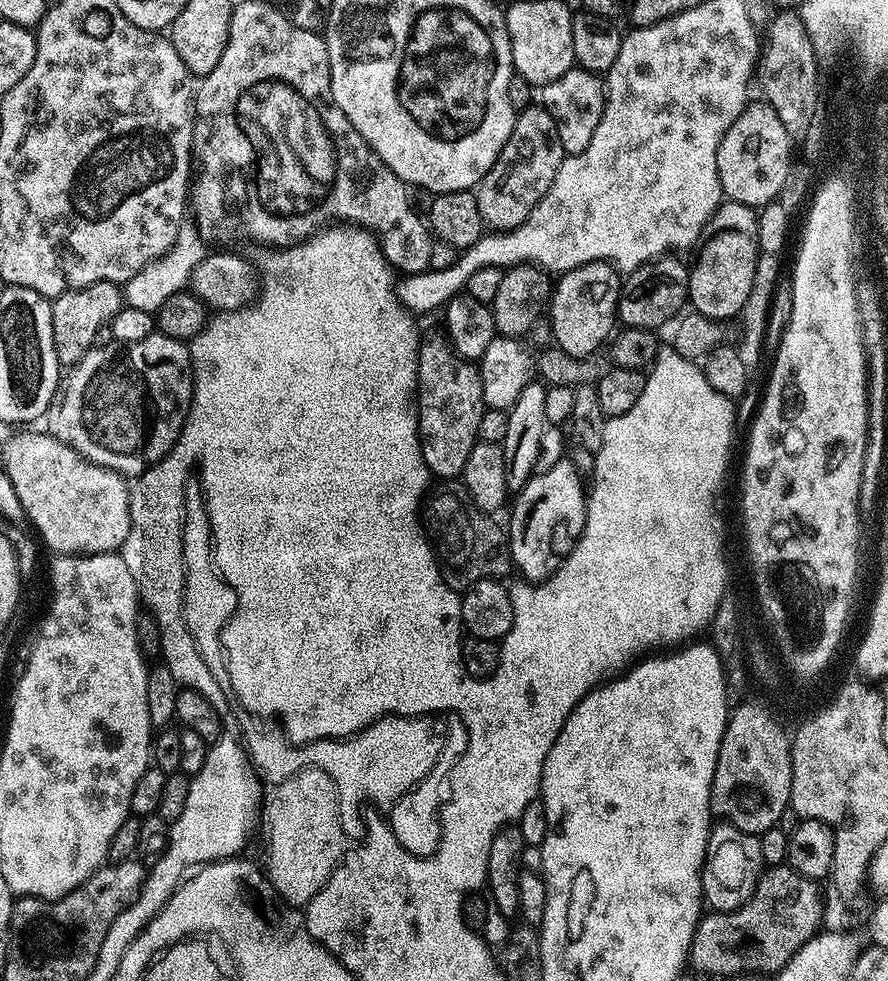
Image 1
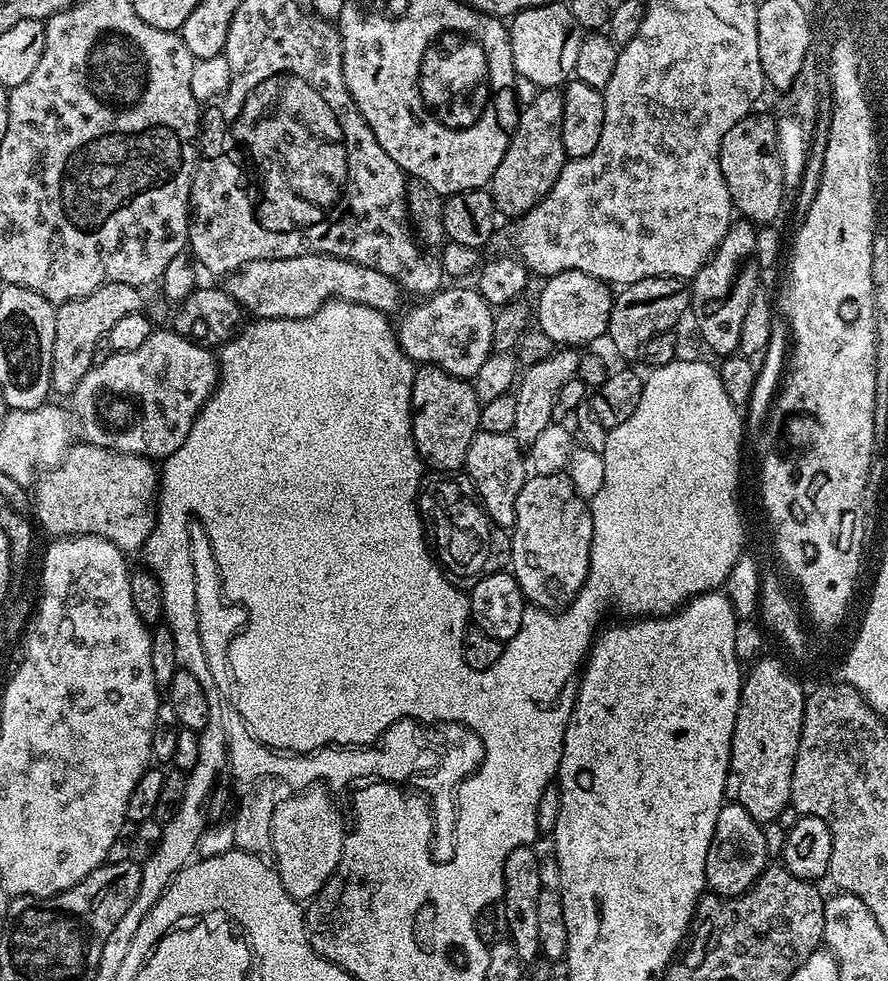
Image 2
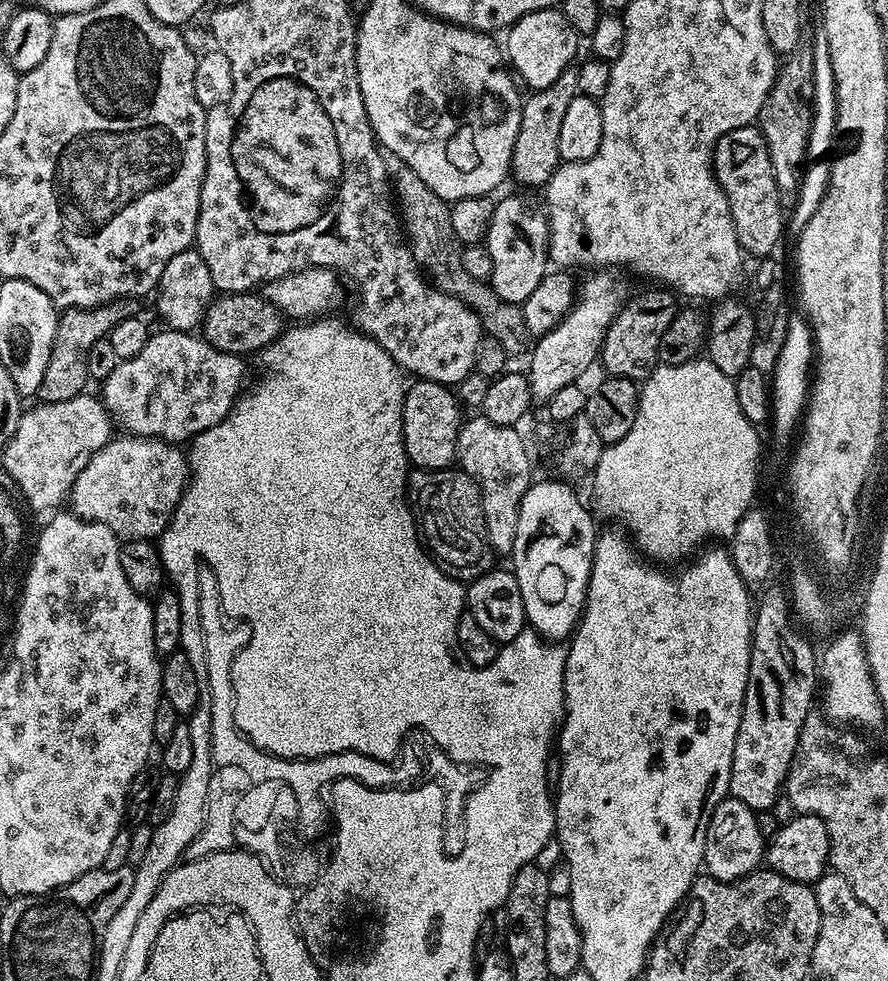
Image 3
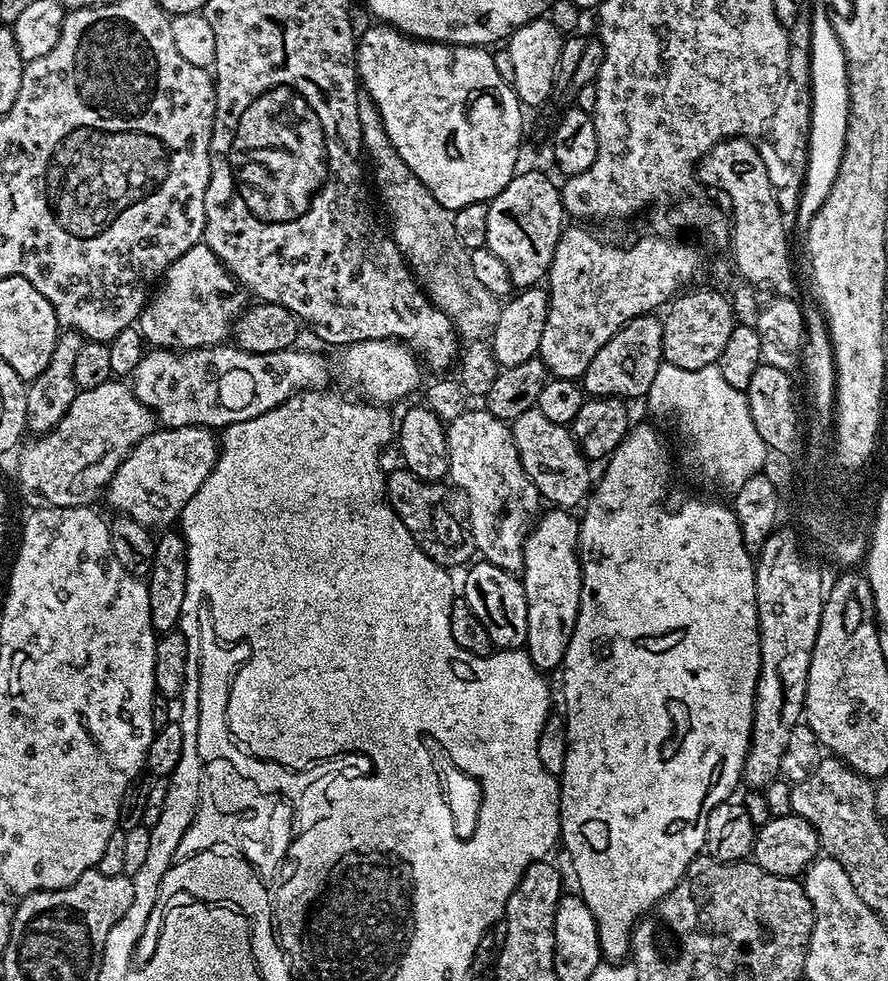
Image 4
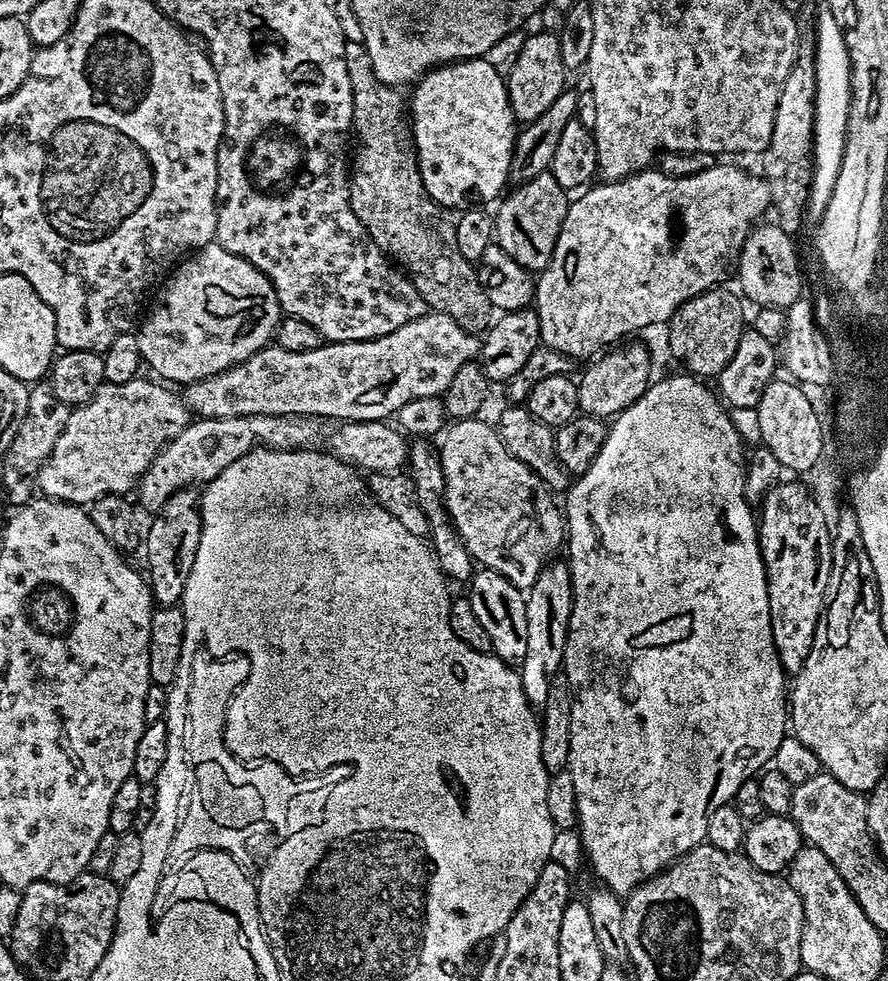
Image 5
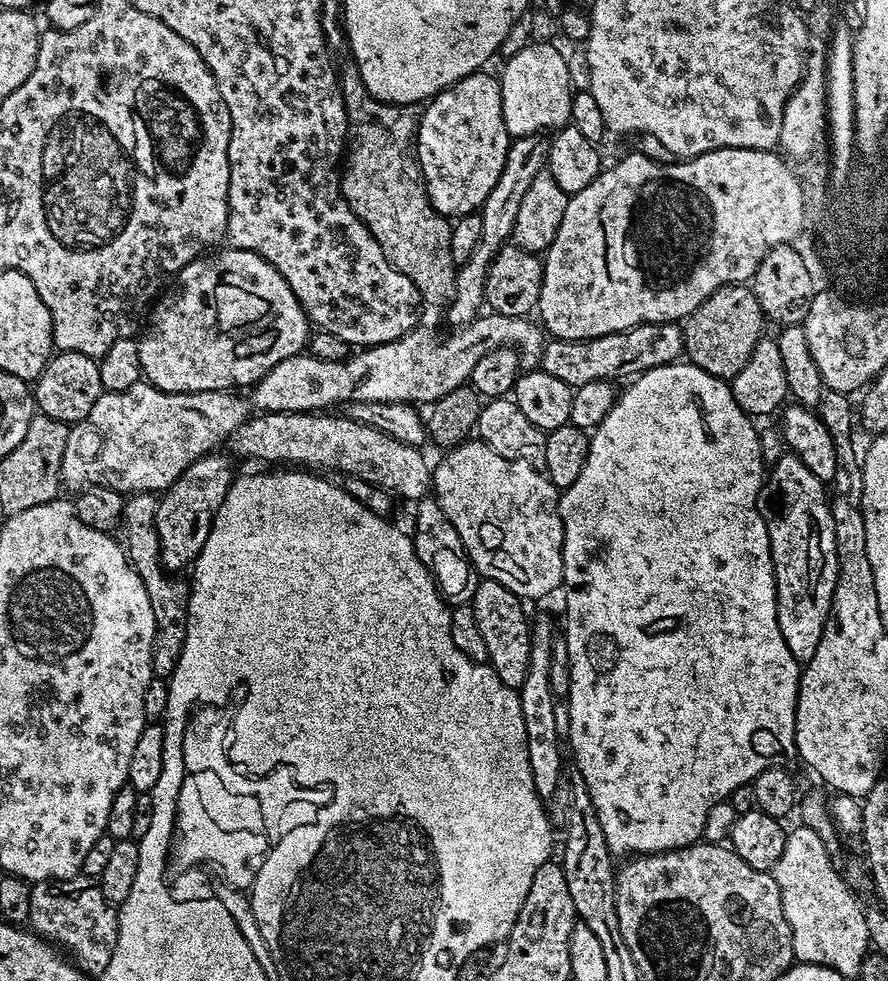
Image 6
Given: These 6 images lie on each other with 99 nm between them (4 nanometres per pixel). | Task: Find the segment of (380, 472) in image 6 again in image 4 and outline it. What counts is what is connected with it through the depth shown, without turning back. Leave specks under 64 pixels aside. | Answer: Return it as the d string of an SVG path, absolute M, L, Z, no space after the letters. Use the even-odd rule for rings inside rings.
M198 426L177 428L157 427L142 442L138 442L132 453L118 466L114 478L110 478L106 489L108 504L117 508L117 513L142 522L142 526L160 530L160 512L174 512L166 518L169 526L179 521L182 510L198 494L202 482L214 470L220 456L218 436L213 429Z

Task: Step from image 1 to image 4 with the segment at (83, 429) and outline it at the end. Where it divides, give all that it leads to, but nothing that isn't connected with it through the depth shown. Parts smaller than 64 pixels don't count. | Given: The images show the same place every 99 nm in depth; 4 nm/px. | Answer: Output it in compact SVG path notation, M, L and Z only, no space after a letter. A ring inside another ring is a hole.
M227 343L215 344L213 348L187 350L152 348L145 351L142 362L138 362L138 366L132 372L130 387L138 402L142 402L149 410L156 413L156 419L163 427L198 426L223 430L231 424L246 422L250 418L258 418L258 414L266 414L274 410L298 392L308 389L324 390L329 387L327 362L316 352L296 351L254 354L229 346Z

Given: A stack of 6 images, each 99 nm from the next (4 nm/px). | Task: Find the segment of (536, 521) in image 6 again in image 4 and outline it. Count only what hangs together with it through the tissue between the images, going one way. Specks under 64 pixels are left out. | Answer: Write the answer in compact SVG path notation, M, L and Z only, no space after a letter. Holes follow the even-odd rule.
M473 407L459 418L447 421L446 427L450 454L447 479L461 488L477 553L502 570L523 573L524 543L541 515L542 497L522 466L511 427L483 407Z

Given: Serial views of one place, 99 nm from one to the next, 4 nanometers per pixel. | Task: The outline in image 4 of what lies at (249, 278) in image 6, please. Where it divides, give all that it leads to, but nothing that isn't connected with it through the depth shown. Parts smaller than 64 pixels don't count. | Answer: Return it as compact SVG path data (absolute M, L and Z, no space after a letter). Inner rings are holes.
M201 242L195 244L182 258L178 258L165 270L154 295L140 312L138 327L145 341L152 348L170 348L187 350L189 348L213 348L215 344L223 344L229 339L236 319L249 307L250 296L240 283L233 278L223 262Z

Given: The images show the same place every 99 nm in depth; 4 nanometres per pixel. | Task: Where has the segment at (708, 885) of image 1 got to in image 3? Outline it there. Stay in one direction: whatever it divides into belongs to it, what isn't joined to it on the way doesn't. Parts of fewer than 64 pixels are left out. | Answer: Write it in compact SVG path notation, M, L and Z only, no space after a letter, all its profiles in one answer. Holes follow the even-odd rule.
M726 798L712 812L704 843L703 871L715 880L730 882L749 876L761 867L766 856L766 841L758 830L756 813L746 802Z

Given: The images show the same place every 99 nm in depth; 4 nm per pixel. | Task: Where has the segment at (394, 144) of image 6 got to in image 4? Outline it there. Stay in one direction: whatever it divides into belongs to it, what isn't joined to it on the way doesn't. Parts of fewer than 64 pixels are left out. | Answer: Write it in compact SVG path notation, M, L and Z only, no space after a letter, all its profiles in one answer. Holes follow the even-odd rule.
M361 98L358 102L358 122L364 139L364 150L370 161L371 175L372 172L376 175L376 188L380 191L380 200L384 203L389 218L392 219L390 235L399 246L404 259L408 261L413 276L416 277L434 307L450 317L452 324L465 341L487 341L498 326L502 300L501 297L490 294L490 290L486 290L486 286L482 286L482 282L478 282L478 274L474 274L471 251L458 238L455 215L449 208L442 206L442 202L438 202L438 198L434 198L434 194L430 194L430 190L421 182L418 174L414 174L414 170L410 170L410 166L406 166L406 162L402 160L402 154L392 145L380 111L372 100Z

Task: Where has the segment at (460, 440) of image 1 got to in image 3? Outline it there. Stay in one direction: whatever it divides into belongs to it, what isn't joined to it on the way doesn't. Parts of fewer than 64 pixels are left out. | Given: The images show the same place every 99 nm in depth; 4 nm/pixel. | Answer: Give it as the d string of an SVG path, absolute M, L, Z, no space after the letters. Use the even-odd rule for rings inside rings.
M421 379L412 383L407 385L402 406L402 434L408 463L416 470L443 472L458 460L458 434L466 419L460 397L447 384Z

